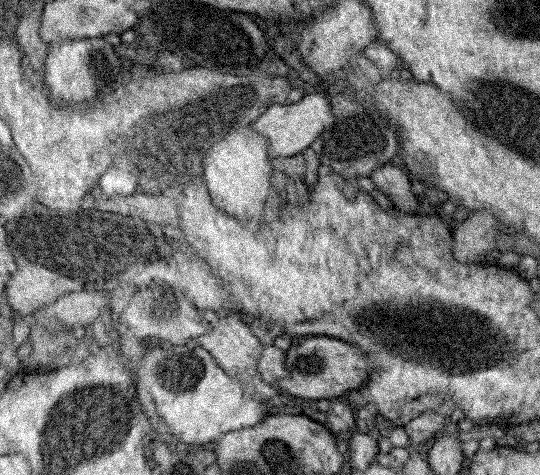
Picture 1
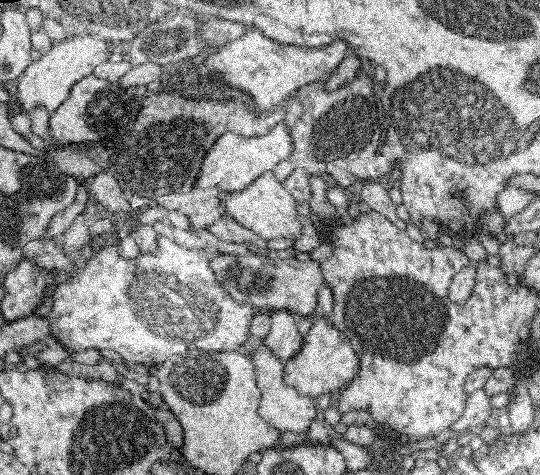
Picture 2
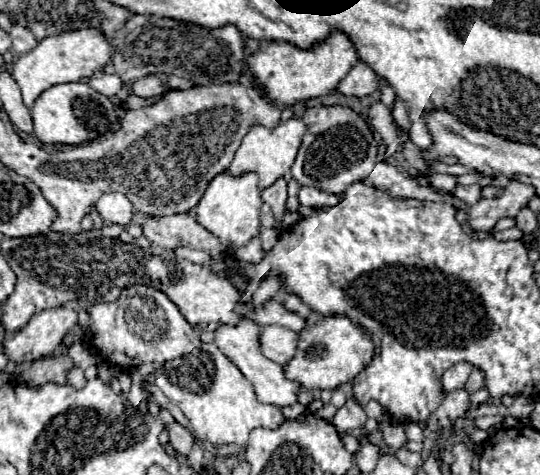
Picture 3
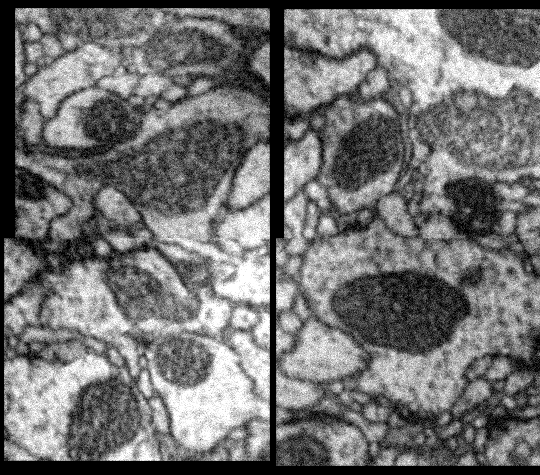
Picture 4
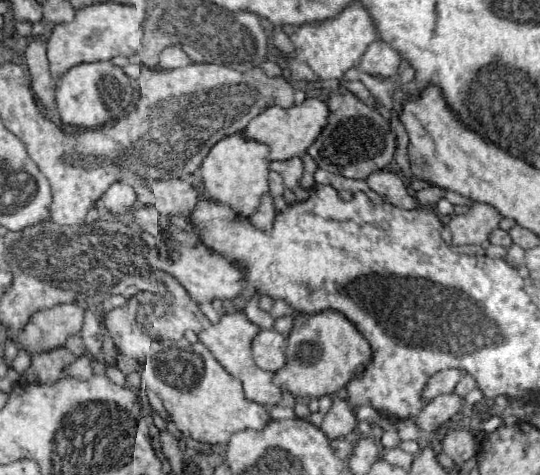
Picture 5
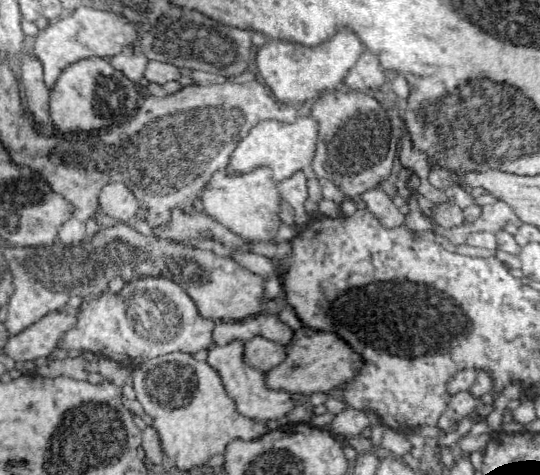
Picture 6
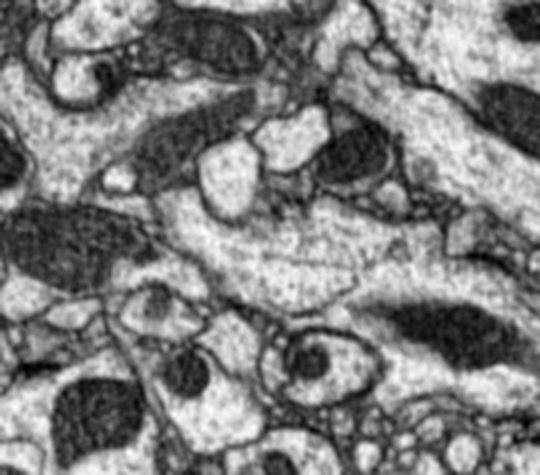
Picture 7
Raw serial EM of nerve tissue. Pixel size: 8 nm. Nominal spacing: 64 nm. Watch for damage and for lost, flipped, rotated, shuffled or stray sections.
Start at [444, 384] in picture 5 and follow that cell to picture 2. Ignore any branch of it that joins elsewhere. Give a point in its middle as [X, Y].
[476, 382]

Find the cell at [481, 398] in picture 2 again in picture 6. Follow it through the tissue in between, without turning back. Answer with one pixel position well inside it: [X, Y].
[463, 405]

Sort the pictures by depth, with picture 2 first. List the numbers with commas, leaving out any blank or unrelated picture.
2, 4, 6, 3, 5, 1, 7

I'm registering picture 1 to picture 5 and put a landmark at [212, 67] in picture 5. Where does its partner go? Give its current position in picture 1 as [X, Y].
[205, 70]

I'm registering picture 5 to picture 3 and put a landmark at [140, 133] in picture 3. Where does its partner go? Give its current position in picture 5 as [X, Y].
[152, 100]

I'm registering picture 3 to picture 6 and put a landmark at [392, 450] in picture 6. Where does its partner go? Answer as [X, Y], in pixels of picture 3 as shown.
[390, 446]

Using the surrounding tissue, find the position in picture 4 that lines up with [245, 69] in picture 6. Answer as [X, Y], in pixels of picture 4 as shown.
[249, 72]

